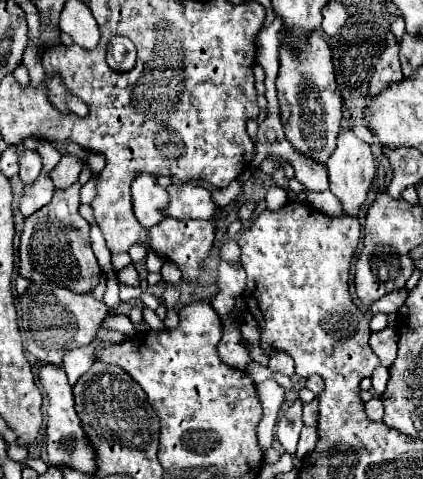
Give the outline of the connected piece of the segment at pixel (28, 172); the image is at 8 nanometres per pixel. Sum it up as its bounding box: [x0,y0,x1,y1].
[20,149,42,185]

